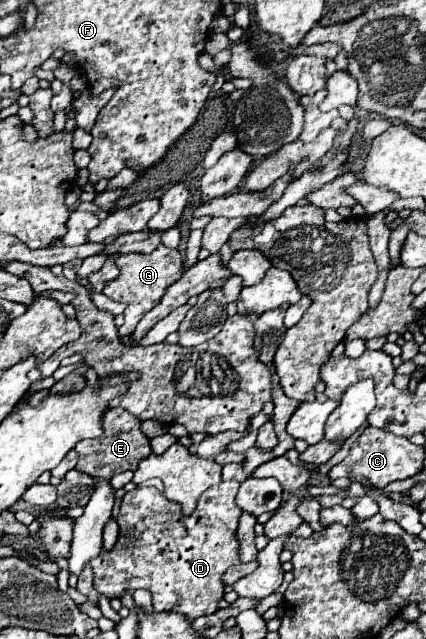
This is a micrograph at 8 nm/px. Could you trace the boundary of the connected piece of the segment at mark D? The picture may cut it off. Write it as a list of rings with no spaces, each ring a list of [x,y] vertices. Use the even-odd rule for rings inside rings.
[[[221,481],[209,487],[197,501],[197,507],[191,515],[183,515],[181,507],[163,497],[155,487],[133,489],[125,493],[121,501],[121,511],[117,517],[119,523],[119,539],[113,551],[103,551],[99,557],[91,561],[93,569],[93,587],[107,595],[109,599],[120,598],[129,589],[147,587],[153,593],[153,609],[155,611],[175,611],[185,615],[191,623],[201,615],[211,615],[219,609],[219,601],[225,595],[225,583],[221,581],[227,567],[239,561],[239,541],[237,541],[237,523],[241,517],[241,509],[235,505],[239,483],[237,481]]]

